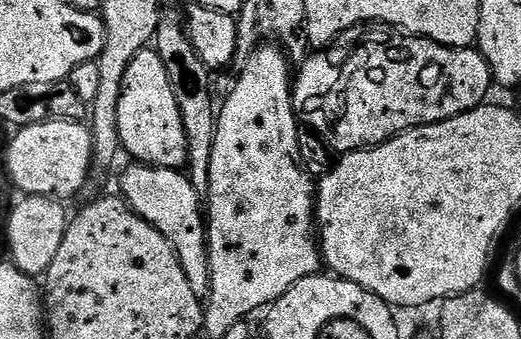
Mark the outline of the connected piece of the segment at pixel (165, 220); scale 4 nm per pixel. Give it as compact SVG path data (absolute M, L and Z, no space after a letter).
M138 162L123 176L122 199L145 222L149 222L175 248L185 270L185 278L200 298L211 291L211 271L207 265L207 226L201 211L201 196L191 185L190 176L173 168L152 168Z

